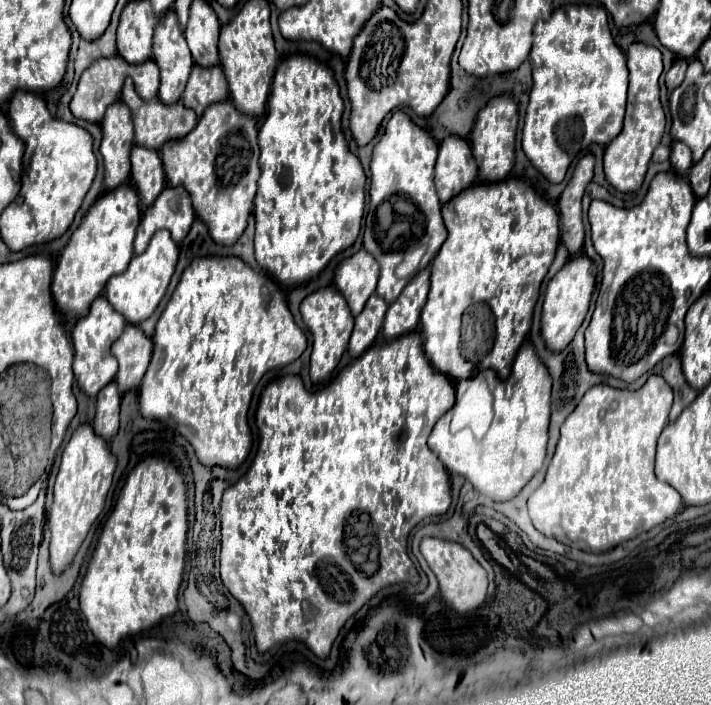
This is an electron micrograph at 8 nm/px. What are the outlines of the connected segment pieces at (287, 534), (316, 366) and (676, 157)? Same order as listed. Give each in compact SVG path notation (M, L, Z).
M410 333L410 335L400 335L392 341L374 343L370 349L364 351L362 357L352 361L354 365L346 365L338 377L330 383L320 388L316 393L306 391L302 379L298 375L286 375L278 381L272 381L268 391L274 395L278 391L278 419L274 411L274 399L272 399L272 409L266 405L266 415L264 415L264 425L260 429L260 443L256 457L246 471L246 475L230 485L224 491L220 504L221 521L221 552L220 552L220 575L222 583L226 589L242 603L246 609L252 629L256 635L256 647L260 653L268 651L276 643L284 643L288 639L300 639L304 641L312 653L318 657L326 657L330 653L332 641L336 639L340 627L370 599L374 597L382 587L390 583L400 583L400 581L418 581L418 571L414 563L408 557L406 541L414 525L422 521L424 517L430 515L442 515L450 507L450 479L448 471L440 463L440 459L428 449L426 439L438 421L452 405L454 405L454 385L452 379L440 373L430 365L430 361L424 357L422 349L422 335L420 333Z
M322 287L322 289L316 289L314 293L306 295L306 299L300 303L300 313L302 313L304 325L310 329L312 337L314 337L312 357L310 357L310 379L314 385L318 385L336 369L336 365L348 345L348 339L350 339L350 333L354 327L354 317L350 313L342 293L336 287Z
M674 141L672 143L670 165L672 165L676 175L686 175L688 173L688 169L692 167L692 155L690 155L688 145L684 145L682 141Z

